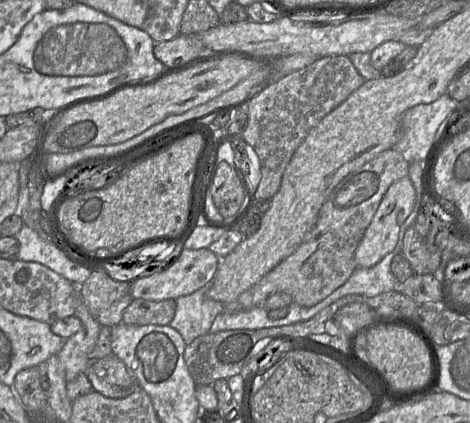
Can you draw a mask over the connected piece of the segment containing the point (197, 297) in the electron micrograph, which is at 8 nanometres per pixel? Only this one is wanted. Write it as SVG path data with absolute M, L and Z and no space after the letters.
M208 285L181 296L176 301L176 312L170 326L177 330L186 345L210 332L215 317L225 311L225 305L207 297Z

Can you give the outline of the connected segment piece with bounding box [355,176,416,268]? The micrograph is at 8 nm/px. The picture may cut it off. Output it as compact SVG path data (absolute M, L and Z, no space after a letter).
M409 177L394 182L385 193L374 217L355 251L356 268L370 268L392 252L398 242L401 225L410 215L416 199L415 188Z

